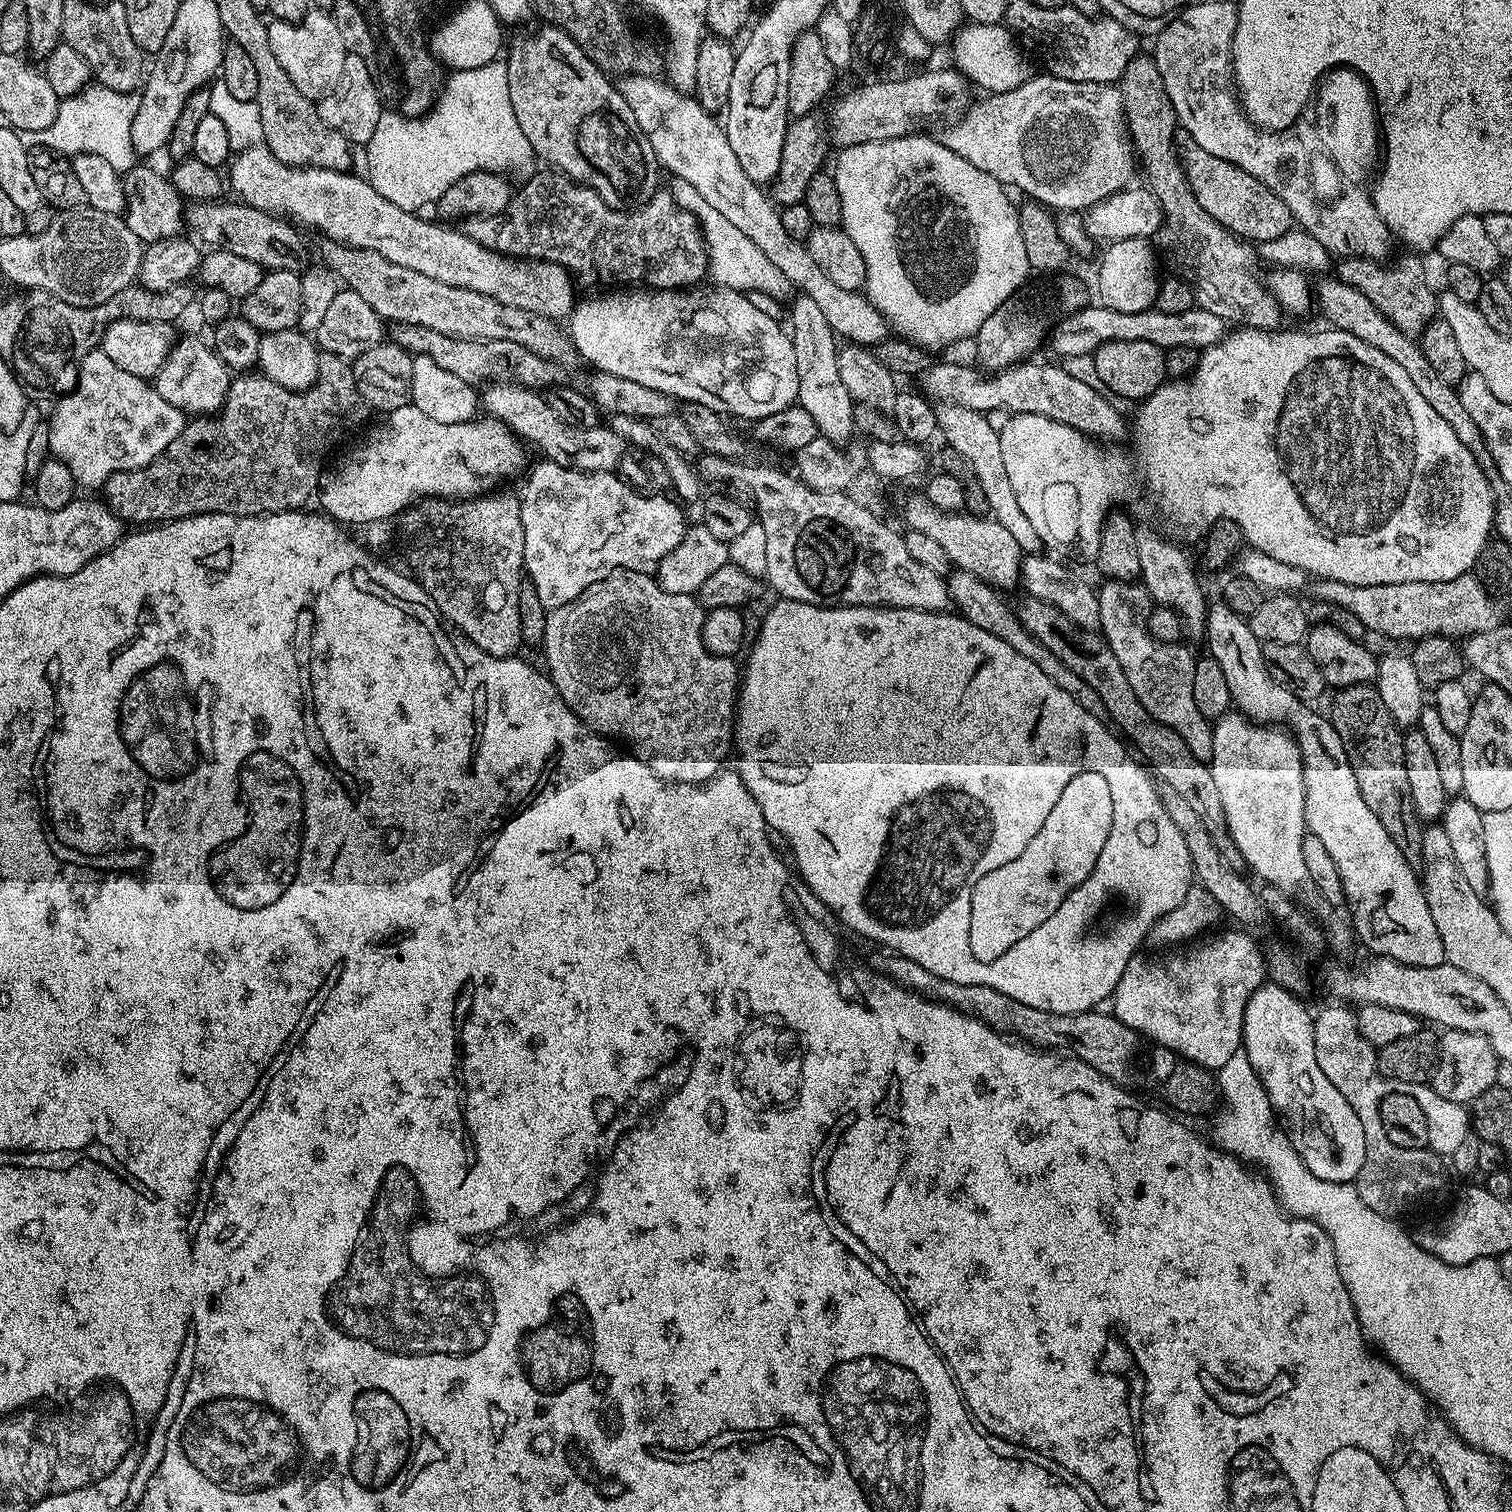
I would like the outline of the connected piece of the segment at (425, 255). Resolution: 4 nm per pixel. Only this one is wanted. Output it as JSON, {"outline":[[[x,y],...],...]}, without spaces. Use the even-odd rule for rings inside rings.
{"outline":[[[260,142],[237,151],[231,161],[231,168],[231,191],[233,188],[243,203],[258,210],[275,212],[277,216],[285,217],[305,229],[317,228],[321,232],[319,235],[329,240],[337,240],[352,248],[374,250],[382,254],[382,258],[398,262],[398,266],[407,266],[418,274],[426,274],[426,278],[434,278],[434,282],[446,282],[446,286],[458,286],[462,290],[478,290],[478,294],[486,294],[506,306],[532,311],[557,322],[563,321],[563,316],[564,319],[571,317],[577,303],[578,297],[572,289],[574,277],[562,265],[543,259],[525,260],[504,256],[482,246],[459,227],[449,226],[444,222],[431,224],[430,221],[423,220],[423,215],[402,210],[394,206],[390,198],[382,198],[382,194],[378,194],[378,190],[374,190],[374,186],[369,184],[363,175],[352,176],[351,171],[335,172],[329,168],[295,168],[286,162],[278,162],[271,150]]]}

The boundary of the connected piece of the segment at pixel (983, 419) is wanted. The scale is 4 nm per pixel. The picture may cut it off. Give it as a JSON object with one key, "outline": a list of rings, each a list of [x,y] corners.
{"outline":[[[936,404],[936,426],[939,435],[944,435],[943,443],[947,447],[958,450],[966,462],[970,462],[970,470],[978,478],[978,486],[982,486],[982,494],[986,494],[986,502],[991,519],[1006,526],[1010,534],[1014,534],[1014,542],[1018,542],[1021,553],[1036,554],[1041,551],[1040,535],[1030,526],[1026,514],[1022,514],[1022,506],[1018,506],[1018,498],[1014,498],[1014,486],[1010,486],[1010,478],[1006,478],[1006,466],[1002,462],[1002,442],[997,425],[992,425],[985,413],[970,410],[957,404]]]}

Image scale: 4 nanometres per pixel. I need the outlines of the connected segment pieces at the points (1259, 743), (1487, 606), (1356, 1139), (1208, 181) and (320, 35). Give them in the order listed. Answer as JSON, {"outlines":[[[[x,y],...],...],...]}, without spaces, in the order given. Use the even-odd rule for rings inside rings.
{"outlines":[[[[1229,710],[1224,713],[1223,717],[1215,723],[1212,724],[1212,738],[1213,738],[1213,746],[1212,746],[1212,759],[1210,761],[1210,767],[1212,773],[1214,774],[1214,782],[1218,786],[1218,794],[1222,798],[1222,810],[1226,810],[1226,826],[1230,830],[1230,838],[1234,842],[1234,846],[1237,850],[1242,854],[1242,858],[1244,859],[1245,865],[1250,869],[1252,867],[1252,872],[1254,875],[1257,876],[1260,880],[1265,880],[1263,883],[1265,885],[1277,888],[1278,890],[1282,890],[1286,895],[1291,896],[1293,900],[1299,902],[1305,909],[1311,910],[1313,913],[1314,911],[1317,912],[1318,915],[1324,916],[1330,911],[1329,905],[1324,902],[1322,899],[1319,890],[1316,888],[1316,883],[1314,882],[1314,878],[1310,874],[1310,870],[1306,870],[1306,858],[1304,857],[1304,837],[1306,835],[1306,825],[1304,823],[1304,807],[1306,806],[1306,786],[1304,785],[1304,763],[1302,762],[1302,758],[1300,757],[1300,747],[1296,745],[1296,738],[1292,735],[1291,731],[1285,730],[1283,727],[1280,728],[1272,728],[1276,726],[1269,726],[1267,723],[1264,722],[1257,722],[1255,720],[1249,720],[1247,716],[1244,715],[1243,712],[1239,710]]],[[[1476,574],[1450,578],[1450,582],[1402,582],[1382,586],[1354,586],[1322,579],[1317,579],[1315,583],[1311,585],[1312,600],[1342,606],[1342,610],[1355,614],[1369,633],[1377,632],[1394,640],[1415,642],[1423,636],[1467,638],[1475,632],[1494,630],[1502,623],[1493,593]]],[[[1265,982],[1260,985],[1258,990],[1254,990],[1254,994],[1250,994],[1250,1002],[1246,1002],[1242,1050],[1250,1058],[1250,1066],[1254,1066],[1254,1070],[1270,1098],[1272,1111],[1276,1113],[1279,1123],[1287,1132],[1289,1142],[1294,1146],[1294,1150],[1298,1150],[1298,1158],[1302,1158],[1302,1162],[1306,1162],[1306,1170],[1310,1170],[1310,1174],[1322,1178],[1322,1182],[1351,1184],[1362,1170],[1362,1162],[1366,1162],[1366,1130],[1362,1130],[1362,1121],[1358,1118],[1358,1114],[1354,1114],[1354,1106],[1350,1106],[1350,1102],[1346,1102],[1346,1098],[1342,1098],[1342,1093],[1334,1087],[1334,1082],[1330,1082],[1330,1078],[1326,1078],[1326,1074],[1322,1074],[1322,1066],[1318,1066],[1318,1054],[1314,1054],[1314,1016],[1311,1011],[1308,1013],[1307,1006],[1300,1000],[1303,999],[1297,993],[1287,992],[1282,986],[1271,982]]],[[[1183,130],[1177,131],[1175,141],[1182,170],[1194,190],[1198,206],[1202,206],[1202,210],[1206,210],[1206,214],[1210,214],[1210,218],[1217,220],[1227,232],[1233,232],[1241,240],[1261,245],[1292,231],[1292,214],[1274,189],[1268,188],[1238,166],[1202,150],[1190,134]]],[[[313,7],[297,21],[273,19],[268,24],[268,37],[270,50],[274,50],[274,58],[278,58],[282,70],[290,74],[290,82],[294,82],[294,86],[309,98],[325,96],[332,90],[350,55],[342,42],[335,16],[323,8]]]]}

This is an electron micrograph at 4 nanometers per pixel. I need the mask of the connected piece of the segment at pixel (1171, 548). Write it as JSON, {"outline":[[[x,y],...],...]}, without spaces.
{"outline":[[[1144,536],[1138,542],[1138,560],[1140,562],[1139,579],[1144,589],[1151,594],[1157,605],[1172,608],[1184,623],[1185,633],[1190,637],[1203,637],[1204,623],[1208,621],[1210,600],[1204,597],[1200,589],[1200,580],[1192,569],[1192,560],[1176,544],[1163,540],[1160,536]]]}

